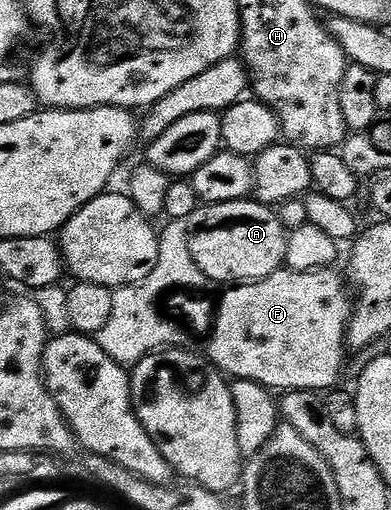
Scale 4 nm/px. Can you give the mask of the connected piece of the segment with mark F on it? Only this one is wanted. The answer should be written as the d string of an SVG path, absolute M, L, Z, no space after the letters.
M282 269L255 283L233 285L222 294L217 339L210 339L207 358L218 371L233 379L246 379L277 393L287 391L328 392L336 388L345 367L349 318L353 315L347 279L337 269L290 271Z

